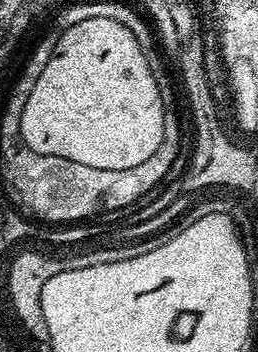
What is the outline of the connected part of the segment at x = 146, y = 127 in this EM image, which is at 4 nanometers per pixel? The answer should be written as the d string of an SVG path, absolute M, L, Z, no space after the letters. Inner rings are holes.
M81 19L58 35L45 71L41 71L37 83L29 90L28 101L21 107L23 142L41 155L57 155L89 167L121 169L144 163L161 143L163 104L149 60L145 59L133 31L114 19Z

